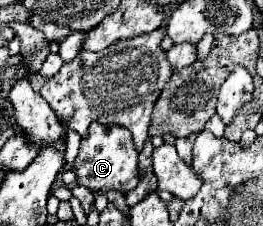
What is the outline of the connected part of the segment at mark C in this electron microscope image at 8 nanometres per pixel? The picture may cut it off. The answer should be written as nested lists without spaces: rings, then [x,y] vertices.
[[[90,125],[90,133],[86,141],[80,141],[80,151],[72,163],[72,169],[76,173],[76,183],[90,187],[92,191],[130,191],[138,185],[140,173],[138,173],[138,151],[134,149],[134,141],[130,137],[128,129],[122,129],[120,125]]]

